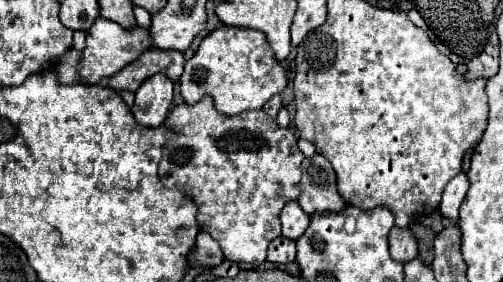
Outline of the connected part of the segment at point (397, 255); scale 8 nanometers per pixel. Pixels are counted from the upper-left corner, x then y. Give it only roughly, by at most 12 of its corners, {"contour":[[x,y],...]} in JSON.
{"contour":[[392,229],[390,255],[408,263],[418,255],[410,229]]}

